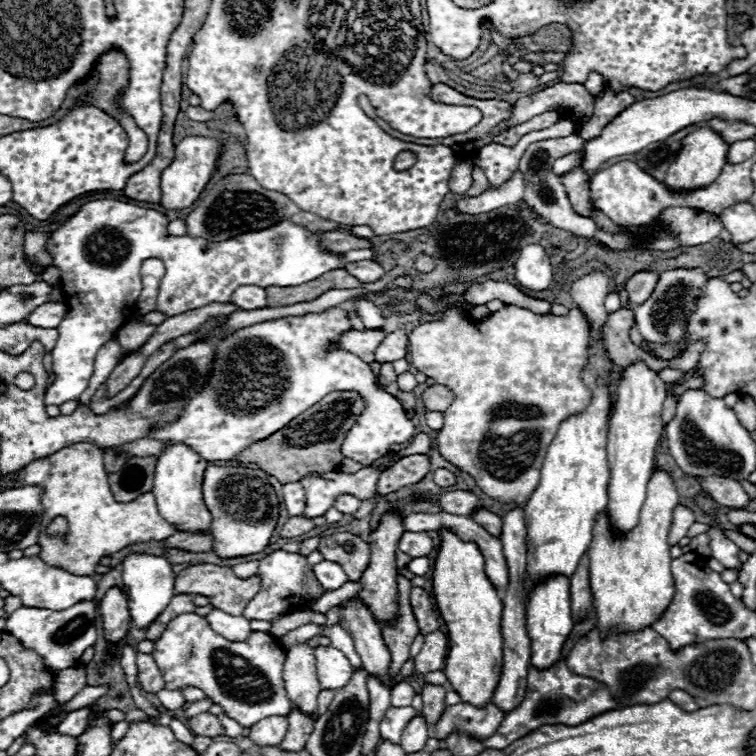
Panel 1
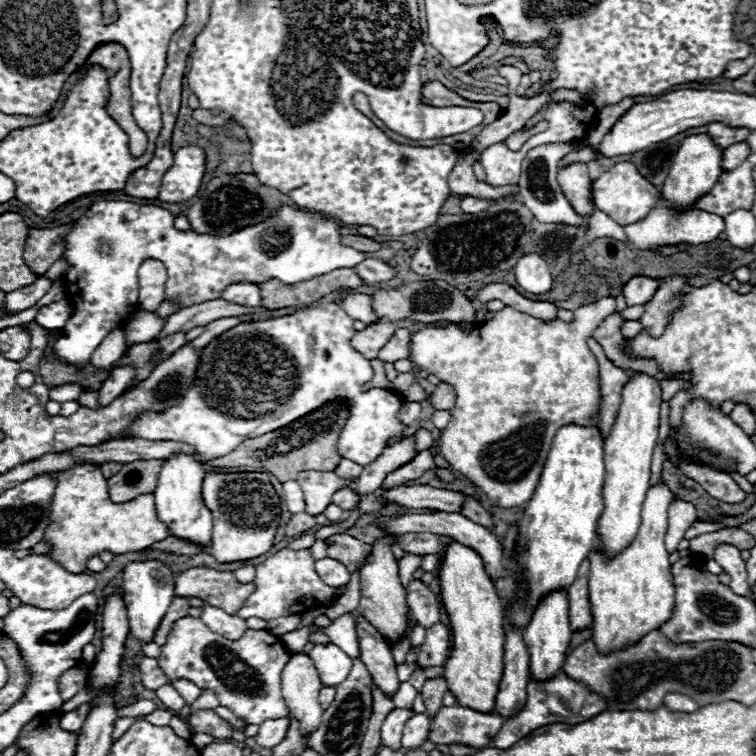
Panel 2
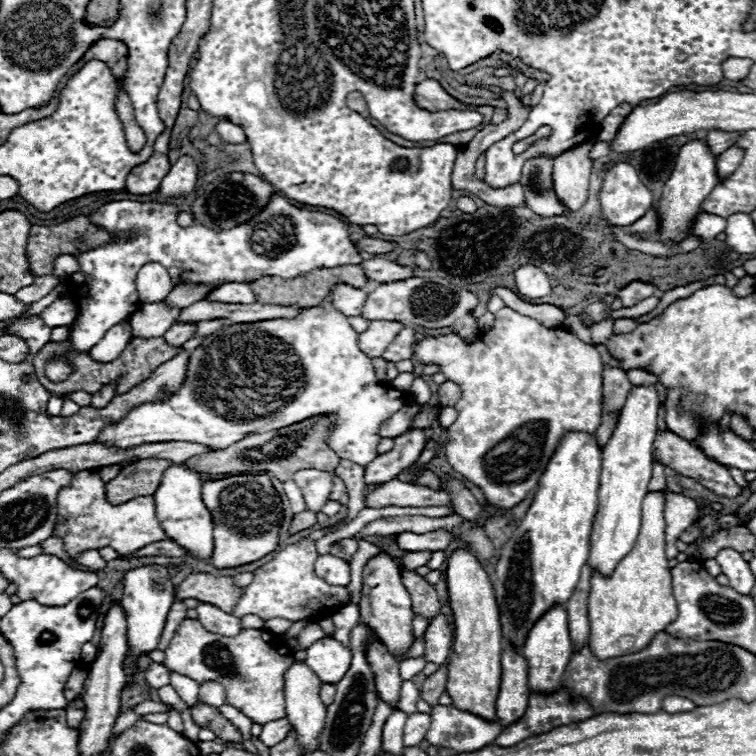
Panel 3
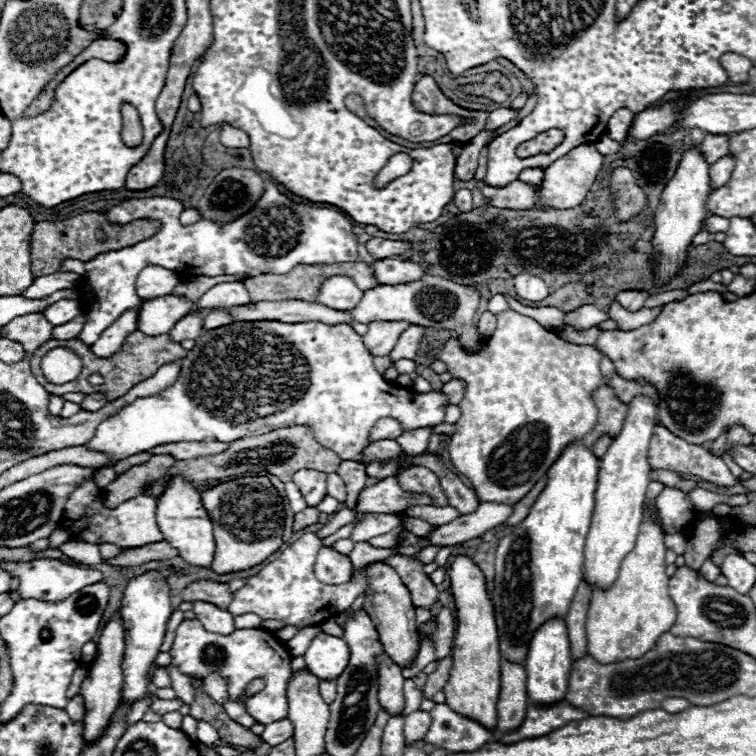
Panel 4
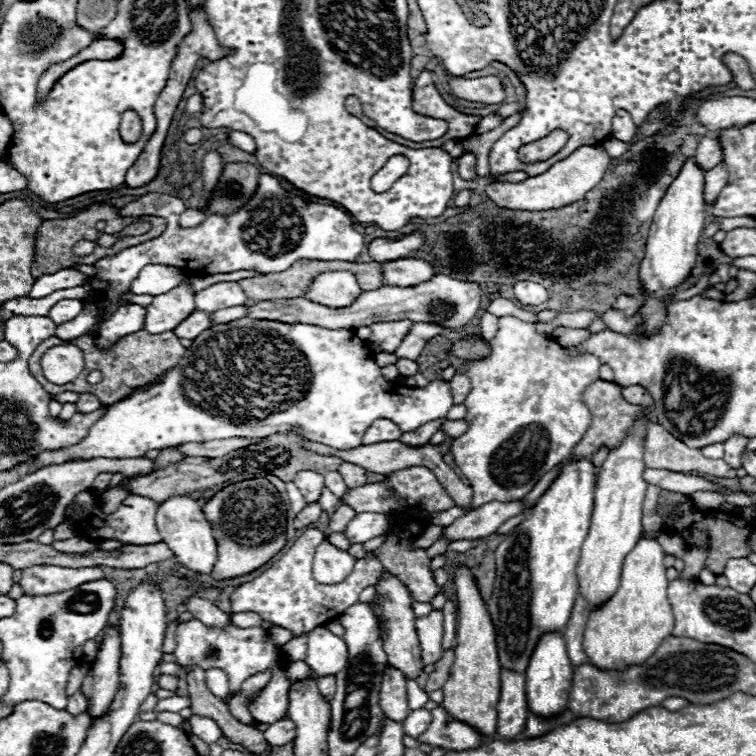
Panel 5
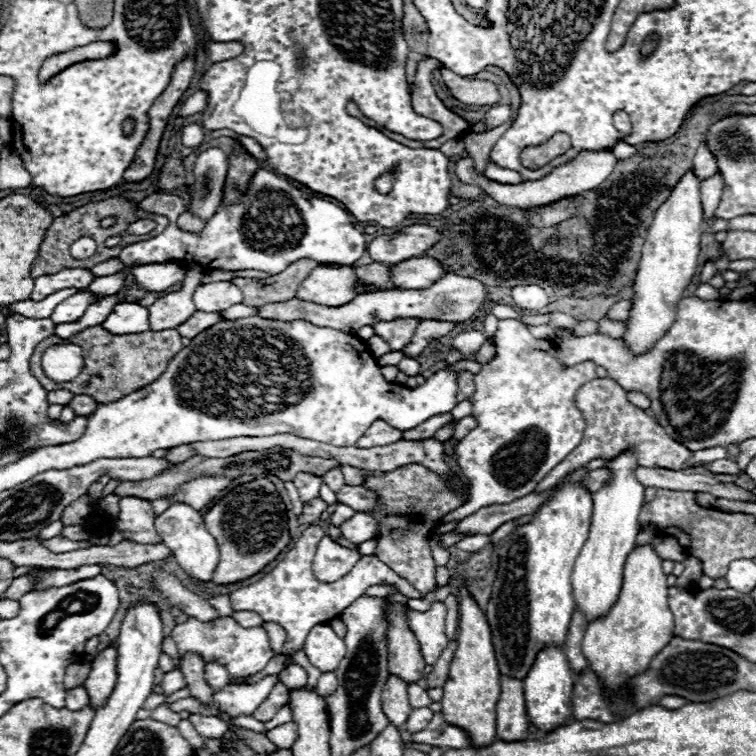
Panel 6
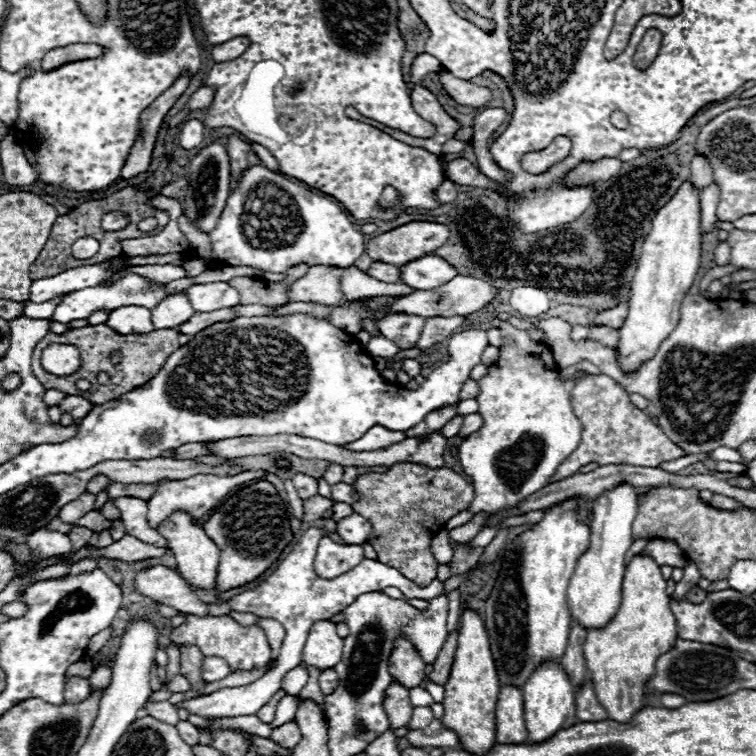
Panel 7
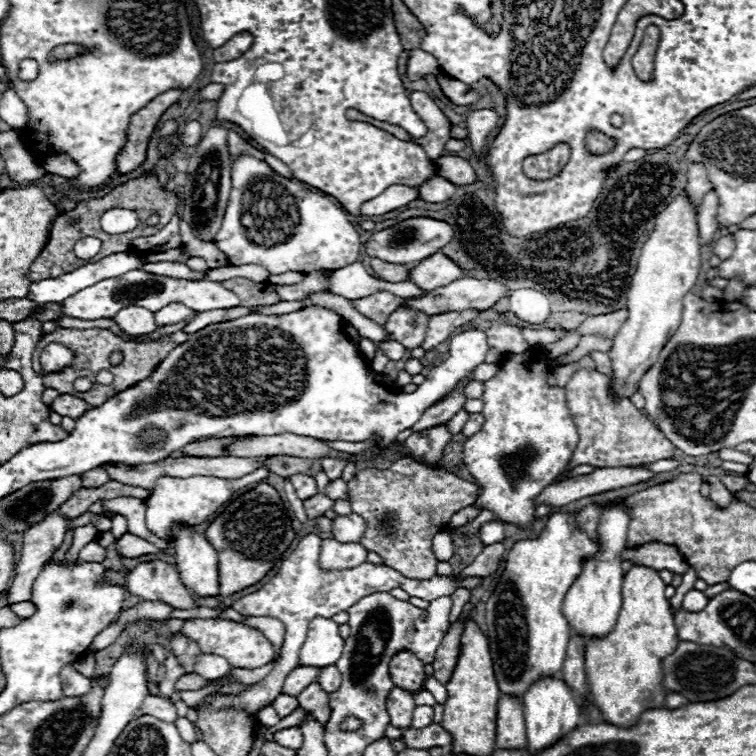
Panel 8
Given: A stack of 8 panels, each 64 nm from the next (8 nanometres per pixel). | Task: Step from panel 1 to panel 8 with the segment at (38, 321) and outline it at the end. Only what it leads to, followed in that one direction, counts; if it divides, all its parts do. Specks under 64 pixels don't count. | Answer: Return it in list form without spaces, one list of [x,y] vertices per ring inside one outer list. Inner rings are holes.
[[[132,270],[124,276],[102,280],[100,284],[94,284],[92,288],[84,288],[82,292],[76,292],[68,300],[60,304],[60,316],[72,316],[82,320],[96,320],[96,318],[112,318],[120,308],[126,306],[142,306],[150,312],[160,310],[162,306],[170,302],[184,302],[194,312],[206,312],[216,308],[234,308],[238,306],[238,296],[234,292],[224,288],[220,282],[206,282],[206,280],[164,280],[156,278],[148,272]]]

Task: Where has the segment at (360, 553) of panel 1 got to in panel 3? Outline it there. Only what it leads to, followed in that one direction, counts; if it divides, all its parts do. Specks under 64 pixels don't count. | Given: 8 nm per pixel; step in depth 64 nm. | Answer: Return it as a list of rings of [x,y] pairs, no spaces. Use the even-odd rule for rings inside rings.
[[[342,538],[342,540],[338,540],[338,542],[334,542],[330,546],[330,554],[332,556],[338,556],[338,558],[348,560],[348,562],[356,554],[356,550],[358,550],[358,540],[356,538]]]

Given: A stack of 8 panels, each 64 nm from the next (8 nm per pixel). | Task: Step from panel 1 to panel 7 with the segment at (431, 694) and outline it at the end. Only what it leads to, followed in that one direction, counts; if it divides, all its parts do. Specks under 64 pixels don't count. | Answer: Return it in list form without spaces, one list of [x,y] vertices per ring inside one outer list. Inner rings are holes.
[[[452,632],[448,636],[448,642],[444,644],[440,656],[436,658],[436,662],[432,664],[434,670],[428,674],[428,680],[432,680],[434,684],[440,684],[444,686],[448,676],[450,676],[450,668],[452,668],[452,662],[454,662],[454,652],[456,652],[456,638],[458,638],[458,632]]]

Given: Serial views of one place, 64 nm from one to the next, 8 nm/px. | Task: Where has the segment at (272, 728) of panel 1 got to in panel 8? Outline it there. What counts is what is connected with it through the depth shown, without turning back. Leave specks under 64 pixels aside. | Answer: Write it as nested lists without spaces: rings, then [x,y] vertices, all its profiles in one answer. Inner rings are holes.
[[[298,726],[278,730],[278,732],[274,732],[274,742],[280,744],[280,746],[286,746],[286,748],[294,748],[294,750],[298,750],[298,748],[302,746],[302,732],[300,732]]]

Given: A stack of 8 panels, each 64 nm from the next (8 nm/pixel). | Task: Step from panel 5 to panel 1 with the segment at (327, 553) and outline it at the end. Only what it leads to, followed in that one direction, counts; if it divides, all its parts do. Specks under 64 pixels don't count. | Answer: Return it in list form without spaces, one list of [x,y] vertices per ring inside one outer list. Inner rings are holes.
[[[322,560],[314,566],[314,574],[318,578],[318,582],[324,586],[324,590],[336,590],[340,588],[344,582],[348,582],[346,572],[342,570],[340,564],[330,562],[330,560]]]

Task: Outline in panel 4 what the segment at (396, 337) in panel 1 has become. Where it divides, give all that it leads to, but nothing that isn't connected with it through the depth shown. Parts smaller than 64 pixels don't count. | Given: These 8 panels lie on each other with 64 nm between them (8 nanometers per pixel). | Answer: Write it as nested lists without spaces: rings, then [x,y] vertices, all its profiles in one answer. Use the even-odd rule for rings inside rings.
[[[410,326],[410,328],[406,328],[406,330],[400,334],[400,338],[398,338],[396,346],[392,348],[392,352],[388,354],[390,360],[392,360],[392,362],[398,362],[398,360],[402,360],[402,358],[414,360],[422,336],[424,336],[424,328],[420,328],[420,326]]]

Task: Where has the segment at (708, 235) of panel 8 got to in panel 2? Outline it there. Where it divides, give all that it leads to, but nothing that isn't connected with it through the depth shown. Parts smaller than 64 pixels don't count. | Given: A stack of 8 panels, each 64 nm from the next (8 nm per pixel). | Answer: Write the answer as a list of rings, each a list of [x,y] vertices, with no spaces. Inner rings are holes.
[[[736,142],[732,146],[728,146],[724,150],[724,162],[722,162],[722,168],[728,170],[728,168],[736,168],[738,164],[742,164],[742,160],[746,160],[750,154],[750,146],[746,142]]]

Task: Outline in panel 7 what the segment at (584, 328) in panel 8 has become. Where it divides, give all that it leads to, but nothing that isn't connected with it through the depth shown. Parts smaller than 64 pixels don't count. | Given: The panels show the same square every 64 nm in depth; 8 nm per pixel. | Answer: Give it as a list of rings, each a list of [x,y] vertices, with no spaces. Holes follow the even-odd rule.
[[[622,302],[616,308],[610,308],[610,310],[600,312],[594,324],[596,326],[598,324],[606,324],[606,326],[612,326],[612,328],[620,328],[624,324],[624,320],[626,320],[626,314],[628,314],[628,304]]]

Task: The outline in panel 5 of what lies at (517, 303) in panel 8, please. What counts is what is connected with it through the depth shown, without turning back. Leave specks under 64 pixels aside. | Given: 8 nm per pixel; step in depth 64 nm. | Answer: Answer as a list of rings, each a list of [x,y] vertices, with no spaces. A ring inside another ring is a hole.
[[[524,280],[524,282],[516,282],[514,284],[514,296],[518,302],[522,304],[530,304],[530,306],[538,306],[542,302],[548,300],[548,290],[542,284]]]

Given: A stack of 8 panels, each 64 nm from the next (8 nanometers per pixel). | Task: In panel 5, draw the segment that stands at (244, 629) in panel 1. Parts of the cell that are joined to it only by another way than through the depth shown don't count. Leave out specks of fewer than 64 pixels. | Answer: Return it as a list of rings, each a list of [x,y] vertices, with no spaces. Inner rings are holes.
[[[186,598],[184,604],[188,606],[188,612],[192,612],[194,618],[198,618],[208,628],[226,628],[230,624],[230,614],[222,612],[218,606],[214,606],[208,600]]]

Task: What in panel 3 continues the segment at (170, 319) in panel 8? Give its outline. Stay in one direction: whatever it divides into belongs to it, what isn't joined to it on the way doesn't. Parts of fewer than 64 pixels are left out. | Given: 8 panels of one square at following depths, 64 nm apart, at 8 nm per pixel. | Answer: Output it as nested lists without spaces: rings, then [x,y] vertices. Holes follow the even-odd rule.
[[[164,302],[160,304],[142,304],[130,316],[132,338],[160,338],[174,324],[180,310],[168,310]]]

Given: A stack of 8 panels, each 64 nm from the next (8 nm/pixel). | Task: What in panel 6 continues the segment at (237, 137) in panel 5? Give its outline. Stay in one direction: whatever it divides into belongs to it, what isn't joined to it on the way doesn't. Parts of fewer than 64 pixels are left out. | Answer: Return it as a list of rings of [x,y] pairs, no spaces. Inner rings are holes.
[[[238,136],[236,140],[240,142],[240,146],[242,146],[250,156],[254,156],[254,158],[258,158],[258,160],[264,160],[264,152],[260,150],[260,144],[258,144],[256,140],[252,140],[252,138],[248,138],[248,136]]]

